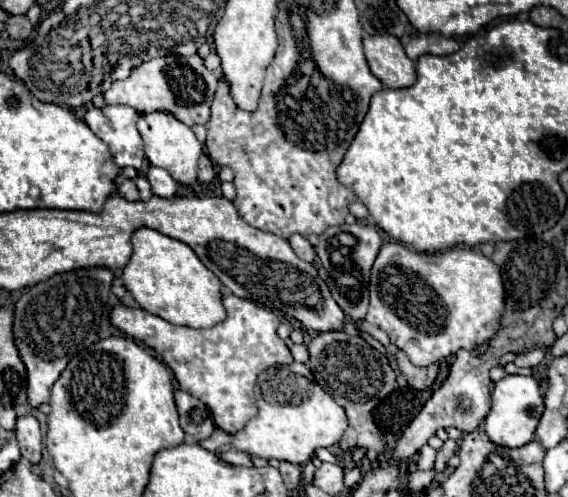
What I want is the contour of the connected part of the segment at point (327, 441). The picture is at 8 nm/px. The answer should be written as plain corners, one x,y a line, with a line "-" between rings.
294,362
264,370
258,376
254,394
258,402
258,414
246,422
242,430
230,434
232,448
248,456
304,464
314,458
318,448
330,448
338,444
348,426
344,410
316,384
306,364

